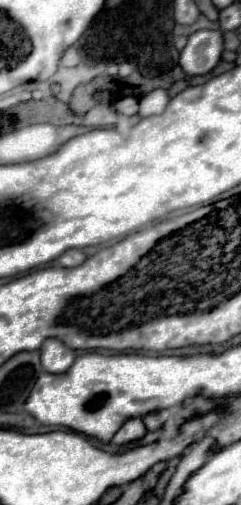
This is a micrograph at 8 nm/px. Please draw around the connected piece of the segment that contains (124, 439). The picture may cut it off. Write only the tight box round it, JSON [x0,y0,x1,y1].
[113,418,145,446]

